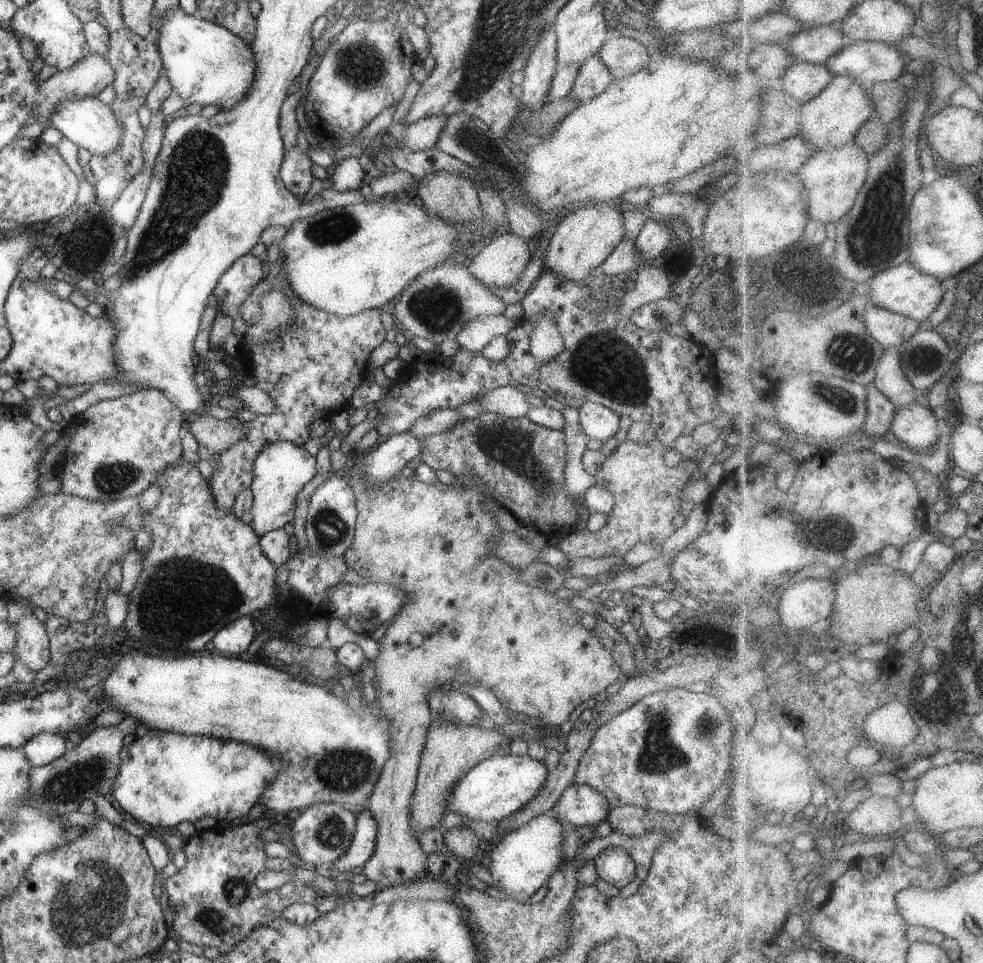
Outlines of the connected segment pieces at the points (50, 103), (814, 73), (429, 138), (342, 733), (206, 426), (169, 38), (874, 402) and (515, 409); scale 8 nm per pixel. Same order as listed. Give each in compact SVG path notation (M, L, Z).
M90 54L80 62L73 64L69 69L56 71L52 77L38 84L35 99L31 102L30 112L37 116L38 124L46 129L53 127L51 116L55 111L54 105L58 105L63 99L83 99L84 97L96 97L106 86L110 86L115 79L112 65L102 55Z
M797 62L781 80L781 87L803 103L811 102L834 82L837 74L826 64Z
M433 114L409 124L404 144L405 152L415 152L431 149L437 143L438 137L447 125L449 115Z
M131 645L130 647L129 652L121 654L118 659L113 660L109 673L99 683L99 688L103 693L101 708L120 710L125 717L132 717L140 722L140 724L146 724L147 728L152 731L209 736L212 738L217 737L222 740L253 744L256 748L264 749L267 753L280 759L281 762L276 780L268 785L268 788L265 789L259 800L260 803L267 806L270 810L293 814L316 803L338 803L344 807L356 810L373 793L374 785L377 783L382 772L382 767L389 755L389 720L387 717L376 718L368 708L364 708L360 714L356 714L344 700L338 700L336 696L328 694L325 688L316 685L311 679L306 682L303 676L300 678L294 678L292 675L288 676L286 672L276 670L276 668L270 665L264 665L264 663L261 663L261 660L253 659L252 661L246 661L241 657L229 658L228 656L220 656L216 652L186 654L186 656L169 658L166 656L152 656L140 652L141 647L137 647L136 645Z
M205 413L186 416L186 430L192 433L198 444L206 446L216 456L245 437L244 421L237 418L216 419Z
M180 7L161 17L161 29L156 46L174 92L181 96L186 107L195 104L201 108L212 104L217 106L218 110L226 111L243 101L255 83L257 62L252 47L234 36L227 28L200 17L187 15Z
M876 384L869 385L868 388L870 416L865 432L873 439L883 439L890 430L893 431L899 408Z
M512 385L485 392L474 402L480 403L486 409L486 413L496 413L513 419L526 417L533 407L526 395Z

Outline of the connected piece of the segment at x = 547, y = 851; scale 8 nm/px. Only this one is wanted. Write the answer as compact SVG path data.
M546 811L540 816L534 817L528 821L528 824L521 826L508 834L502 836L496 841L496 848L492 850L490 865L487 866L492 876L500 882L499 890L503 890L509 894L514 900L526 900L535 892L538 892L548 879L559 869L565 860L563 855L563 842L565 826L558 819L555 819L555 814Z

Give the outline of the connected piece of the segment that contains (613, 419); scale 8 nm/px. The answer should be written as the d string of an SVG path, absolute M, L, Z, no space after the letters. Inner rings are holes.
M585 402L578 408L583 431L594 440L605 443L620 429L620 416L598 403Z

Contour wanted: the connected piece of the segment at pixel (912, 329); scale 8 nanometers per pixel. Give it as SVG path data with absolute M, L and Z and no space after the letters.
M872 304L867 307L866 319L871 333L886 348L900 347L900 344L909 341L923 326L914 317Z

